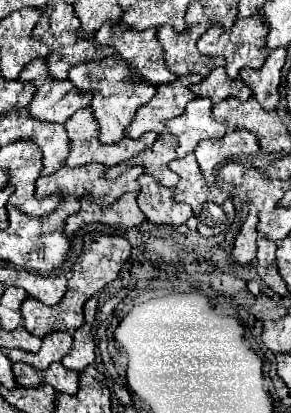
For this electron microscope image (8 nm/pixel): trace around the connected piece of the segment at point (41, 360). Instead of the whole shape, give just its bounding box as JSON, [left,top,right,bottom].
[4,331,72,369]

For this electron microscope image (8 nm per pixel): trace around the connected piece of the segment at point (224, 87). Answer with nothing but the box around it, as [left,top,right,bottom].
[190,67,252,103]

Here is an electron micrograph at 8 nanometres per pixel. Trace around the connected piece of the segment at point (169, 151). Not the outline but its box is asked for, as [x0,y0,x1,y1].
[138,133,180,187]

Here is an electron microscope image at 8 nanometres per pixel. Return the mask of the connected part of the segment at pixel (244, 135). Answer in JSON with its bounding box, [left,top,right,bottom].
[194,129,258,183]

